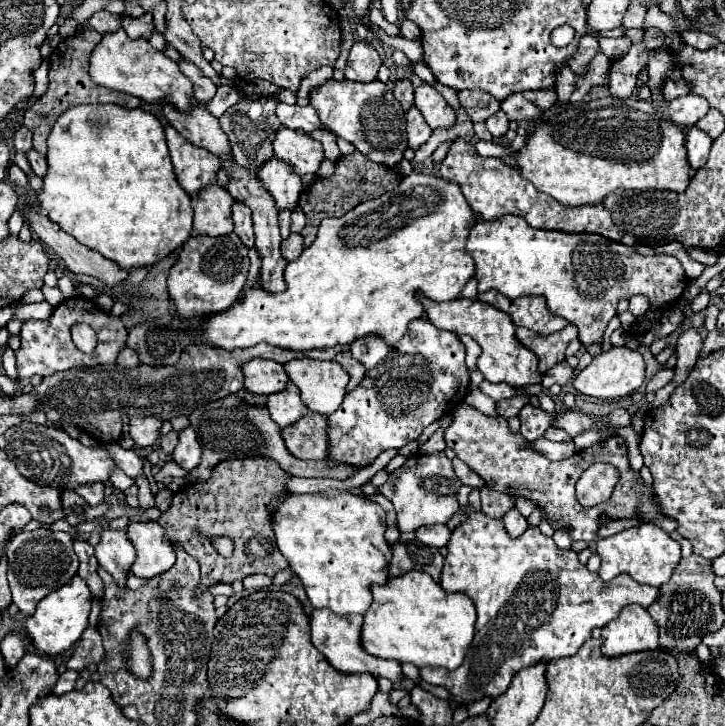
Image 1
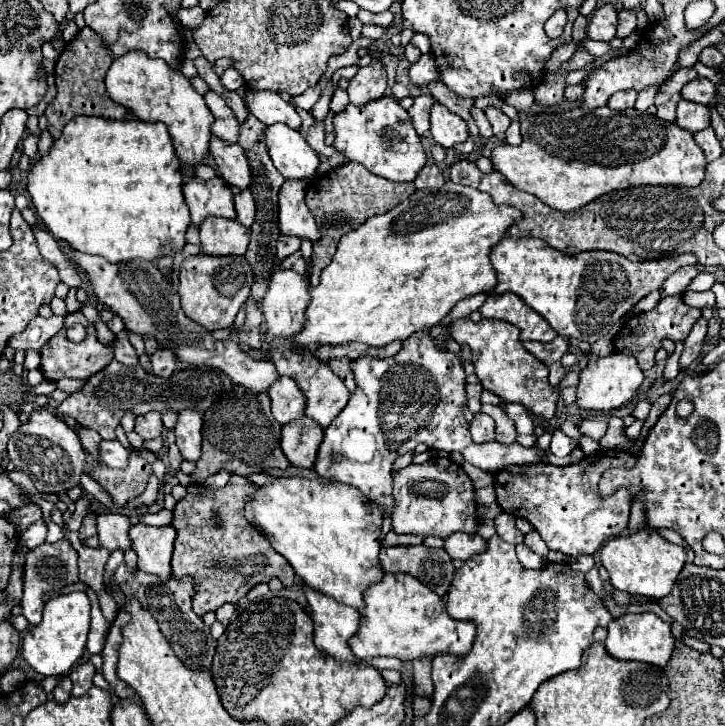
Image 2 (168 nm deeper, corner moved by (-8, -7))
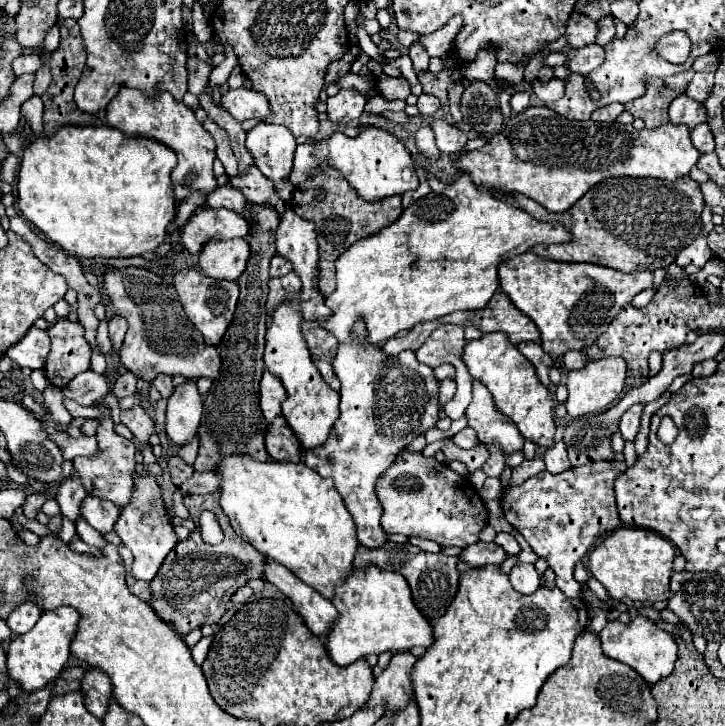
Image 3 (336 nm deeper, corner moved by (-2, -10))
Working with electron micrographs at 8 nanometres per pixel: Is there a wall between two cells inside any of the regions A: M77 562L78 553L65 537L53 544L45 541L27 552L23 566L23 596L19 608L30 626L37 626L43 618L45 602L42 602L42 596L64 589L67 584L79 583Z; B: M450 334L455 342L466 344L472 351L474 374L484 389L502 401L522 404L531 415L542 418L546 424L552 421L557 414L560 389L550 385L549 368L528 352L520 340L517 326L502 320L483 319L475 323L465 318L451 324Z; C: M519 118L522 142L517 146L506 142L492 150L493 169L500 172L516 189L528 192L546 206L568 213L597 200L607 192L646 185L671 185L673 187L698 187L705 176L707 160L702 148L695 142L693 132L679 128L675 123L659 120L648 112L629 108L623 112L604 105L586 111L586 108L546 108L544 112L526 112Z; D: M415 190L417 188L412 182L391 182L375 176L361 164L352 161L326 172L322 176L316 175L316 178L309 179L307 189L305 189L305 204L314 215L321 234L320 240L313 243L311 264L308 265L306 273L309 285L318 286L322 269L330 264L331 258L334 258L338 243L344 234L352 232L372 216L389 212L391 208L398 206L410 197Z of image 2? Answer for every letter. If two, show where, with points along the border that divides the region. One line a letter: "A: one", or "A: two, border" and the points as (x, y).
A: one
B: one
C: one
D: one

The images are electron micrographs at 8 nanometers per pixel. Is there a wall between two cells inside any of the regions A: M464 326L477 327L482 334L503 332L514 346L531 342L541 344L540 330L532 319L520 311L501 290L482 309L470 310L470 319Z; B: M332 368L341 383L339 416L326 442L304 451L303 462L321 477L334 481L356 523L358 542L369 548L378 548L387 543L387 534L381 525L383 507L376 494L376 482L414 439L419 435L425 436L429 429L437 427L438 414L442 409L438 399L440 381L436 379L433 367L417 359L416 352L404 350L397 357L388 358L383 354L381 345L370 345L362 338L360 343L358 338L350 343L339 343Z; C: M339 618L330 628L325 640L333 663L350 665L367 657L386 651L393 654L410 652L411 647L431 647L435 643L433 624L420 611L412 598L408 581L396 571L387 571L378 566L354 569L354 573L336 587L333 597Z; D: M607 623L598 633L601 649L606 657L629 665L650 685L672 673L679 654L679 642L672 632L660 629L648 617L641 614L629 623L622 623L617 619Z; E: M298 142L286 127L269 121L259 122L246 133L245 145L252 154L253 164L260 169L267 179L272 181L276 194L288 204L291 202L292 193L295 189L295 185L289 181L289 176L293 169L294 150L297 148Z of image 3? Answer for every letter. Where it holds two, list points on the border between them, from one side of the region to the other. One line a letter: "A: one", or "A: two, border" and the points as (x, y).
A: one
B: one
C: one
D: one
E: one

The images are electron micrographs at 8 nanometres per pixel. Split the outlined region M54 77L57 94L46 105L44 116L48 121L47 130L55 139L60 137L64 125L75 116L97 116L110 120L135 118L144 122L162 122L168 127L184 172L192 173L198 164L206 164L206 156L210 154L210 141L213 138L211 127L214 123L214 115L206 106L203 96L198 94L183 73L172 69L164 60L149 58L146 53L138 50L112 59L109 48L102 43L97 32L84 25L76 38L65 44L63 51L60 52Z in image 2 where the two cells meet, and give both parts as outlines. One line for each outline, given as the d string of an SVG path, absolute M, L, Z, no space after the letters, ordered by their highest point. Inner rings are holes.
M86 25L81 28L74 40L65 44L55 65L54 77L57 94L46 105L44 111L44 116L48 121L47 130L55 139L60 137L64 125L73 120L75 116L97 116L110 120L132 118L129 109L113 102L106 91L104 80L112 61L109 48L102 43L97 32Z
M135 50L113 59L104 82L110 99L129 109L132 118L166 124L184 172L192 173L198 164L206 164L213 138L211 127L214 115L203 96L198 94L181 71L172 69L164 60L149 58L146 53Z

